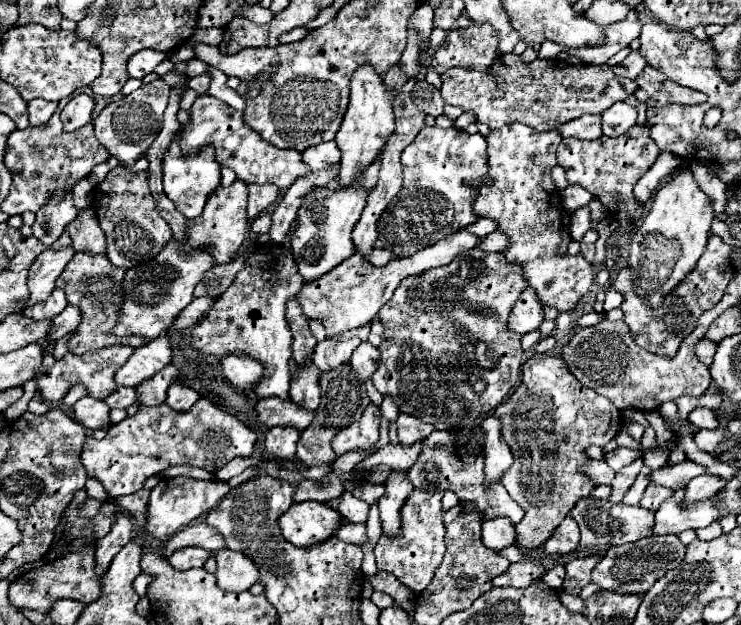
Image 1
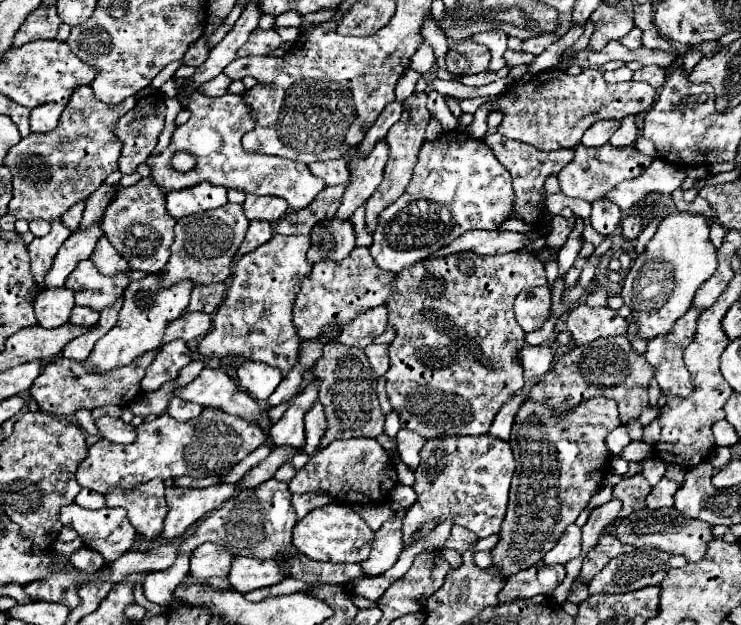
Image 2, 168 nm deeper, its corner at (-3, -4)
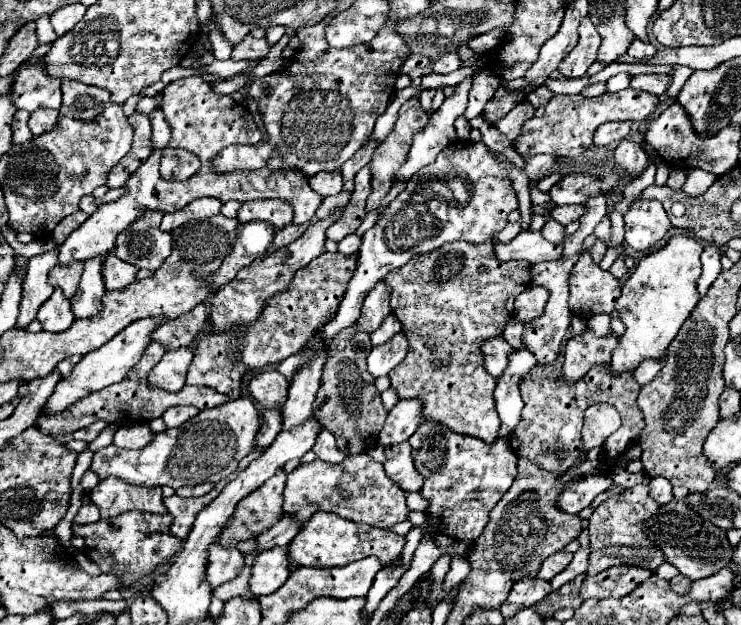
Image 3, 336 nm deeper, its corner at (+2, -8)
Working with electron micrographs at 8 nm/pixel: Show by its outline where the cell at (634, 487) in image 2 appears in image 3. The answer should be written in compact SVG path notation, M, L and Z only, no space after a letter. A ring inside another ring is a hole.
M637 484L623 494L611 496L609 500L601 502L593 516L589 518L589 536L591 536L591 552L589 552L589 570L587 574L599 574L611 566L639 566L655 572L663 562L665 556L661 548L647 538L645 522L657 514L659 502L651 500L649 486Z

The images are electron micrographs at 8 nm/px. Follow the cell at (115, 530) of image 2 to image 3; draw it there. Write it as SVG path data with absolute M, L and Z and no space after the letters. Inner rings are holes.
M125 512L117 518L101 518L93 524L73 524L75 534L85 538L85 554L99 564L102 573L115 572L121 580L121 590L131 588L139 578L151 574L159 564L171 560L175 552L181 550L183 540L171 536L171 514L147 514L147 512Z

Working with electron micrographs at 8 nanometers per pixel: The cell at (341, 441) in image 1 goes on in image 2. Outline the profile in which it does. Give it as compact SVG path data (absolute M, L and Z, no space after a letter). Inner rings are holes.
M352 438L352 440L336 440L330 446L318 450L302 470L292 478L290 492L328 492L340 504L368 504L368 502L384 502L388 492L396 486L396 470L388 452L378 444L376 438Z

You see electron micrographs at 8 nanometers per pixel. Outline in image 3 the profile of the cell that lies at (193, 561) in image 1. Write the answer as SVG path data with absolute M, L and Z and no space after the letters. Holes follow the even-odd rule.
M213 544L209 548L209 564L205 578L213 588L217 588L239 576L243 564L243 554L237 548L223 548L219 544Z

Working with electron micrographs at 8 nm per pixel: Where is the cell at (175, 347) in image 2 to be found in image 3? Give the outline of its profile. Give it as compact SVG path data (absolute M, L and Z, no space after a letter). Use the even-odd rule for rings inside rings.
M177 348L163 354L161 362L151 370L149 384L167 392L179 392L185 386L185 376L193 360L191 348Z

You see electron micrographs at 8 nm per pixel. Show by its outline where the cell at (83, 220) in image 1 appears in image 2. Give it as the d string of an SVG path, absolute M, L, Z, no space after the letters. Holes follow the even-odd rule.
M102 236L102 240L96 242L96 248L94 248L90 260L96 264L96 268L102 274L116 274L116 272L128 270L126 260L114 250L114 246L108 242L106 236Z

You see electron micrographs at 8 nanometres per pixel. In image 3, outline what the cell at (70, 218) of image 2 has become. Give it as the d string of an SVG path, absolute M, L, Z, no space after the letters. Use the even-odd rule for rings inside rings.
M75 212L75 214L63 218L63 220L55 226L55 230L53 230L53 234L51 234L53 242L55 242L57 246L61 246L63 240L67 240L67 236L69 236L75 228L79 228L87 218L89 218L89 214L85 214L85 212Z

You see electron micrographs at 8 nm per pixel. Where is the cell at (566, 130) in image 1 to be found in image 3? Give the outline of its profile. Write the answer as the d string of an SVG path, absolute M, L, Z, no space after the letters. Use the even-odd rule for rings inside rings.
M607 122L607 124L601 124L595 132L595 138L593 138L593 144L595 146L607 146L607 144L617 144L621 142L629 130L631 130L631 124L633 122Z

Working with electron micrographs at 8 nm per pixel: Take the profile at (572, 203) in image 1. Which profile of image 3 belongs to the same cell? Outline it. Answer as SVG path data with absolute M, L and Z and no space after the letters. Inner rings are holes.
M515 318L507 322L507 328L503 330L503 338L513 346L513 348L523 348L523 324Z

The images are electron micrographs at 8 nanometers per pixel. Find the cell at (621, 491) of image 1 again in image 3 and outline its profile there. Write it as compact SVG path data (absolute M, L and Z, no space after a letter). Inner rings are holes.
M589 548L577 550L575 556L573 556L573 560L571 560L571 564L569 564L561 574L557 574L557 576L551 580L551 588L553 588L553 590L559 590L563 584L567 584L567 582L571 582L575 576L583 574L583 572L587 570L587 558L589 558Z

